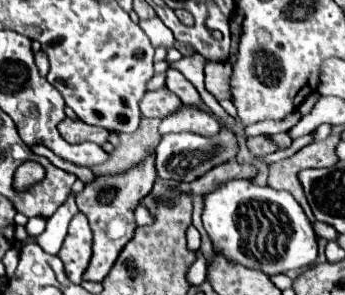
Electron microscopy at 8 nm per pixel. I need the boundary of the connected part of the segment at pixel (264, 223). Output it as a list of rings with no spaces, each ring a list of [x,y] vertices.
[[[231,179],[203,195],[203,225],[213,241],[215,251],[225,253],[229,261],[241,263],[249,269],[259,269],[267,275],[303,269],[313,265],[317,259],[317,237],[311,231],[311,221],[305,217],[301,205],[293,199],[293,195],[273,187],[259,187],[247,179]]]

